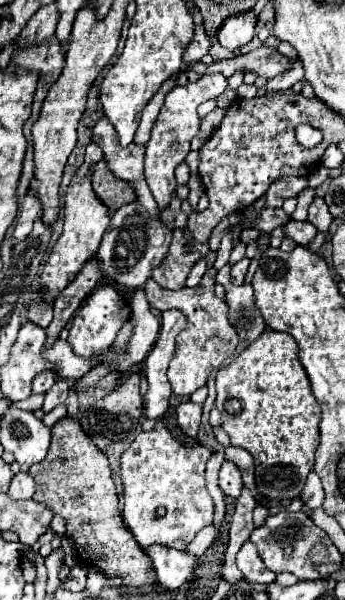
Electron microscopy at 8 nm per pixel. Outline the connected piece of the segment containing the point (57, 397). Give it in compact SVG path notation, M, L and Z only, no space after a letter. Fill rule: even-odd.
M58 379L58 381L54 383L54 387L46 393L46 401L44 401L42 411L44 411L44 413L48 413L48 411L50 411L50 409L54 409L58 403L64 403L64 401L66 401L66 397L68 397L68 391L70 391L68 383L66 383L64 379Z

